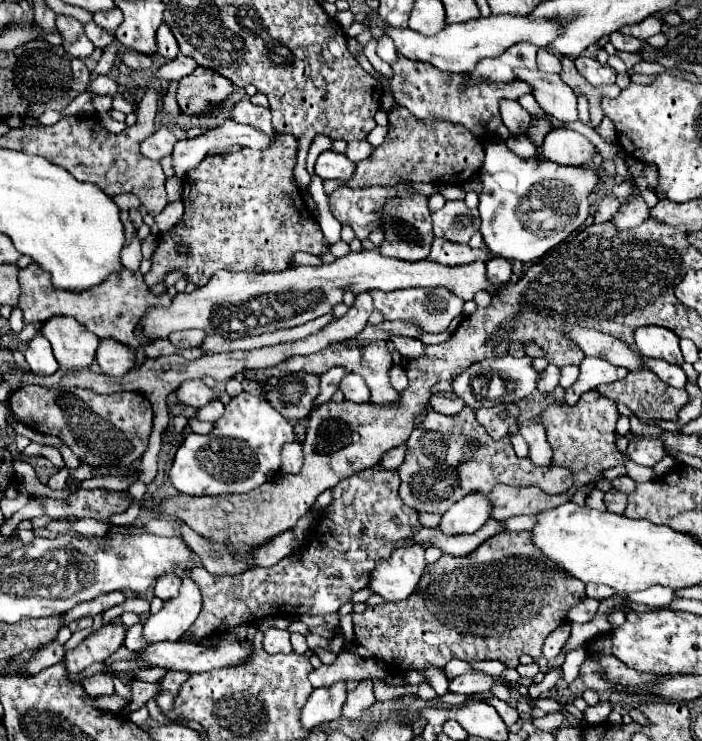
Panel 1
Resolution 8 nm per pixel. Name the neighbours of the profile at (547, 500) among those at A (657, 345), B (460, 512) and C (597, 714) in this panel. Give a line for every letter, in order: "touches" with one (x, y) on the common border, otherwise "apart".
A: apart
B: touches (490, 506)
C: apart

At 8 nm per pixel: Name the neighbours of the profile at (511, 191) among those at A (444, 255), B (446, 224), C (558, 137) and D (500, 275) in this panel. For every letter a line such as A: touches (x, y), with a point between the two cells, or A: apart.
A: touches (488, 250)
B: touches (479, 218)
C: touches (563, 165)
D: touches (502, 257)

